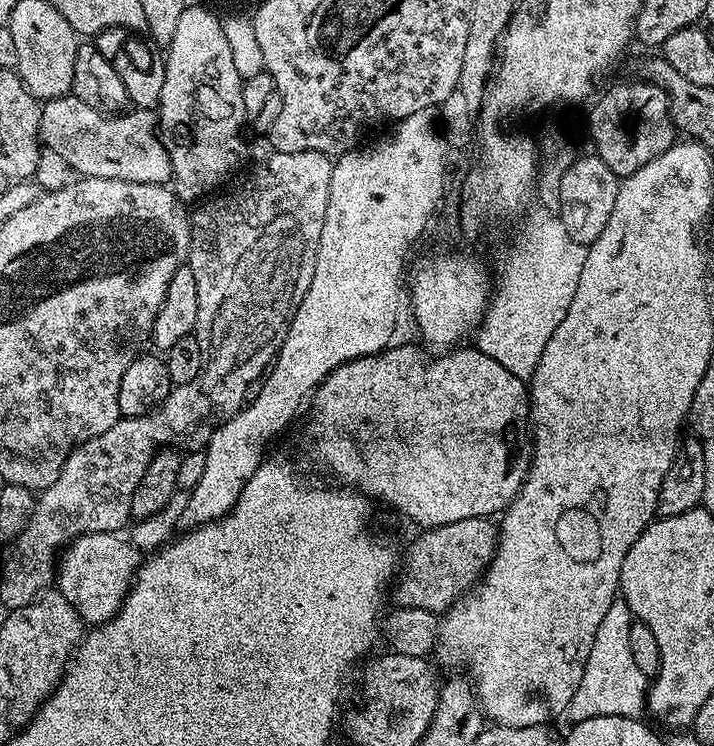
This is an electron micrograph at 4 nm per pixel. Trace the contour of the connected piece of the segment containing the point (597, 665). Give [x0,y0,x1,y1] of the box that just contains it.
[566,598,650,724]

